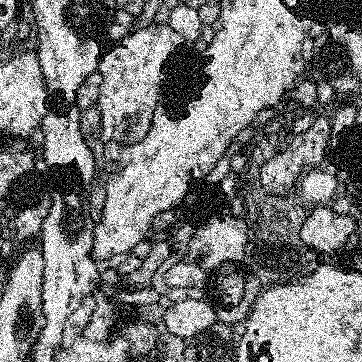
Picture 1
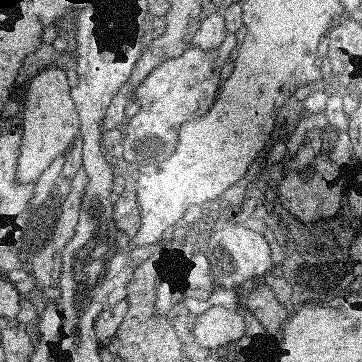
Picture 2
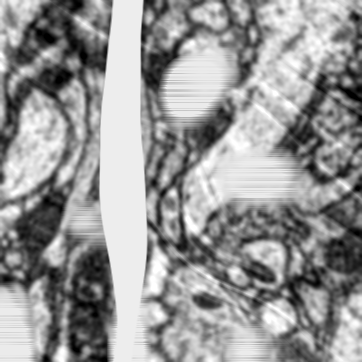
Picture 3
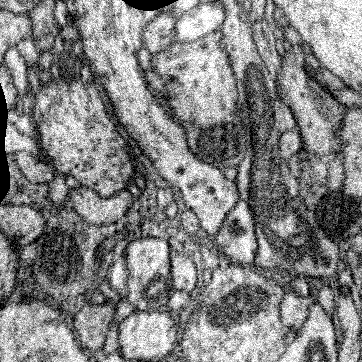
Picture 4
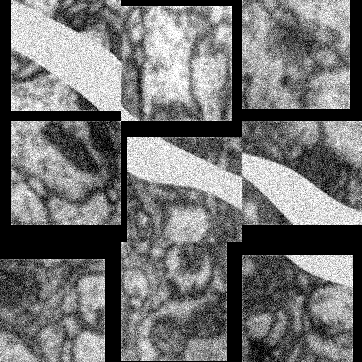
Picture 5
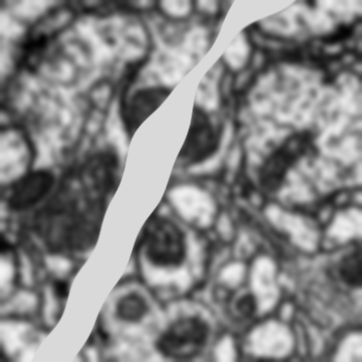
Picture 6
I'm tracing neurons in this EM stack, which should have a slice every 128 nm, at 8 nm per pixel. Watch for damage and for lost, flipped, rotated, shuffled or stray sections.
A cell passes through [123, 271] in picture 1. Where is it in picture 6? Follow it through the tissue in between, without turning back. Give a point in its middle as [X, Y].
[158, 345]

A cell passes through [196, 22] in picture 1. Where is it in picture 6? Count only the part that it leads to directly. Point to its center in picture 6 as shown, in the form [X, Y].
[177, 2]

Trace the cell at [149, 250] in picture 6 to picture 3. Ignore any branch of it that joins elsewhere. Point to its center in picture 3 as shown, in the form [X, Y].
[170, 221]

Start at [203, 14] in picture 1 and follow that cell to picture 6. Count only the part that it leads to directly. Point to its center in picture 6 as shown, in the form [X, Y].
[208, 4]

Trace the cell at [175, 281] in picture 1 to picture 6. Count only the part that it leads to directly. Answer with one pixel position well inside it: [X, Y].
[234, 275]

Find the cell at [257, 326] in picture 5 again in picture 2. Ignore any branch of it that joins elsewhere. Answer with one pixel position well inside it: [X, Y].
[108, 325]

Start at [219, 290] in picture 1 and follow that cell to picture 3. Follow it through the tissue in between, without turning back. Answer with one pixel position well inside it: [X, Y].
[316, 300]

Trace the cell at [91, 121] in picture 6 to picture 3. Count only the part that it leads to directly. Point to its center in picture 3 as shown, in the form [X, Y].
[162, 127]

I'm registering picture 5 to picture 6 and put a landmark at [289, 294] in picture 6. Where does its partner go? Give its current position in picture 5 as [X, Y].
[71, 311]

